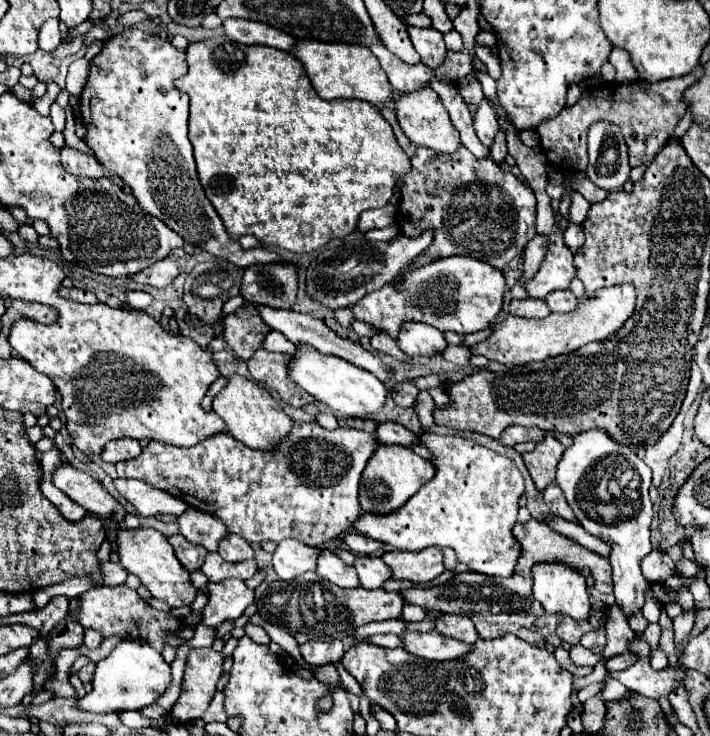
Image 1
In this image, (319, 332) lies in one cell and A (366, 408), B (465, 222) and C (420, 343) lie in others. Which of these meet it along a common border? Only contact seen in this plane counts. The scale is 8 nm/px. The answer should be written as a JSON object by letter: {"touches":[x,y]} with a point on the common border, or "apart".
{"A":{"touches":[341,358]},"B":"apart","C":"apart"}

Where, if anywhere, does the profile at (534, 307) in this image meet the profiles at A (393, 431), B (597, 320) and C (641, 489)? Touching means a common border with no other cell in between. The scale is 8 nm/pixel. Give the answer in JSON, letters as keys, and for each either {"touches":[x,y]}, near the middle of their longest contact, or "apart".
{"A":"apart","B":{"touches":[530,317]},"C":"apart"}

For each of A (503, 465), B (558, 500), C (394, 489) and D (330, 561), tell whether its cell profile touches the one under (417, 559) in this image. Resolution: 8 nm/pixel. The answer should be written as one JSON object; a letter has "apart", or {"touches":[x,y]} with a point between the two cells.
{"A":{"touches":[416,550]},"B":"apart","C":"apart","D":"apart"}

